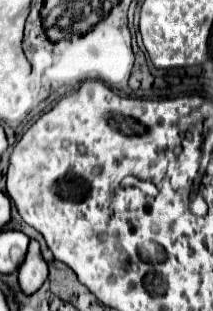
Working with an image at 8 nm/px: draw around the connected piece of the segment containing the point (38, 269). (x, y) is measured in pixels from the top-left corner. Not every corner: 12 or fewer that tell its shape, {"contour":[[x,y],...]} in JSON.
{"contour":[[37,241],[17,269],[23,293],[35,293],[47,279],[47,263]]}

